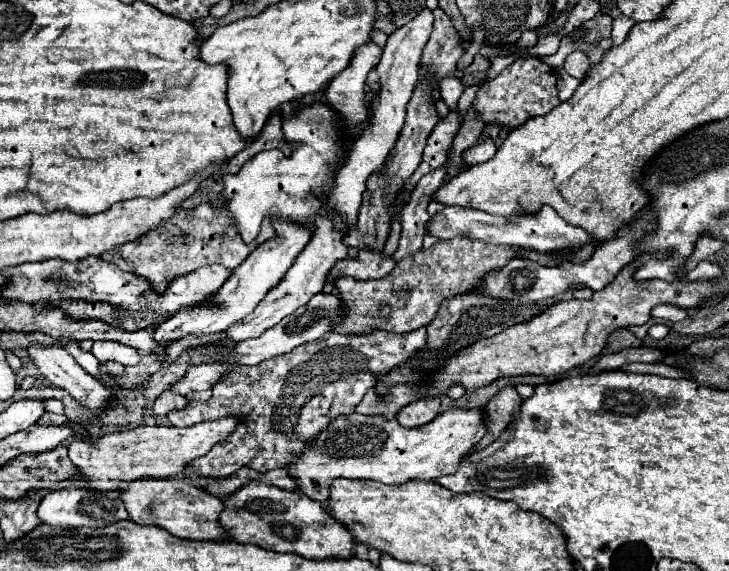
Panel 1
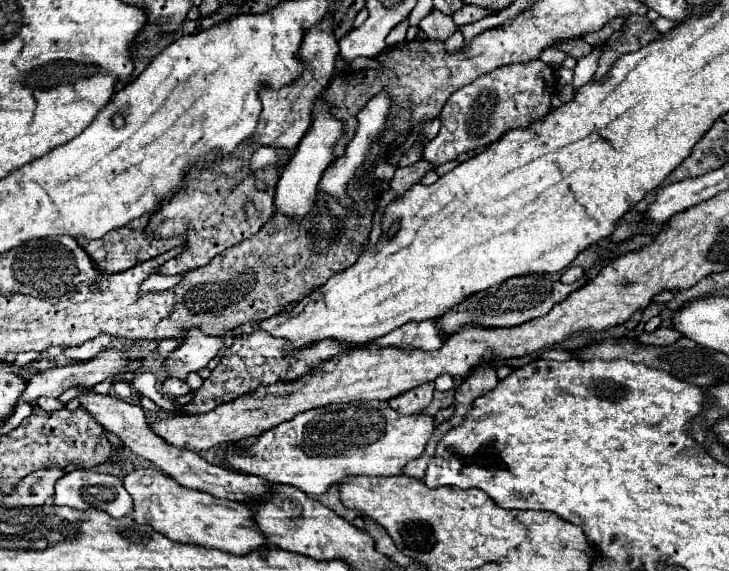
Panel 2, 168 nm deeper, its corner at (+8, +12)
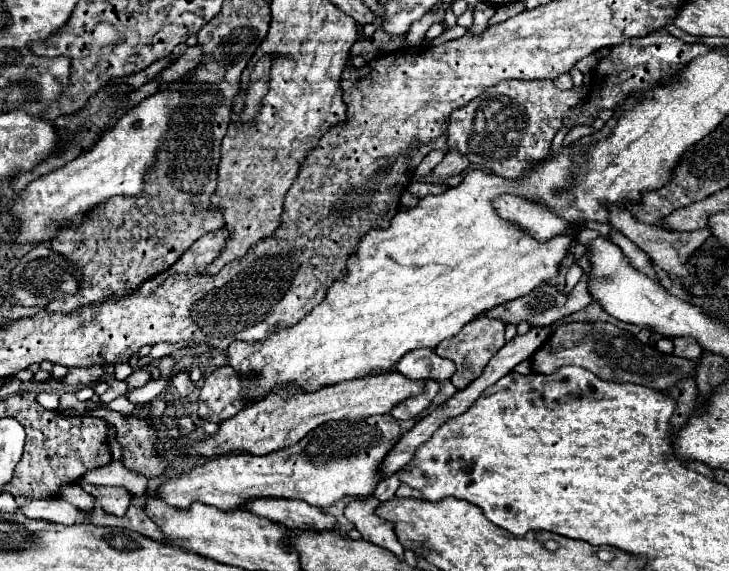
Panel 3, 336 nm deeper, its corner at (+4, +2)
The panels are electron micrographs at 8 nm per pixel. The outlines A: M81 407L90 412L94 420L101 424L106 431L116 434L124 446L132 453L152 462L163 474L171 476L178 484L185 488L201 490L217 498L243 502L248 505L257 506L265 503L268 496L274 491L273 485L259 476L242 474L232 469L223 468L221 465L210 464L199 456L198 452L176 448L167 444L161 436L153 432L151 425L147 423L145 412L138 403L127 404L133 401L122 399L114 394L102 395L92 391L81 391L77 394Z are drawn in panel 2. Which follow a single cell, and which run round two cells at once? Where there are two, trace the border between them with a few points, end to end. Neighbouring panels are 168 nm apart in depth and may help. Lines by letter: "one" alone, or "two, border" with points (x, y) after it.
A: one

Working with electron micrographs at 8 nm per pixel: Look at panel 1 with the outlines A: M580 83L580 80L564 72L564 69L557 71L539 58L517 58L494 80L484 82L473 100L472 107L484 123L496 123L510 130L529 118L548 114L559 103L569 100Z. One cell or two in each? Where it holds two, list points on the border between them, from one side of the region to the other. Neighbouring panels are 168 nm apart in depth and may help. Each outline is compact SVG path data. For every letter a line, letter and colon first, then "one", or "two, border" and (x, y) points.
A: two, border (558, 71), (555, 75), (554, 85), (560, 102)

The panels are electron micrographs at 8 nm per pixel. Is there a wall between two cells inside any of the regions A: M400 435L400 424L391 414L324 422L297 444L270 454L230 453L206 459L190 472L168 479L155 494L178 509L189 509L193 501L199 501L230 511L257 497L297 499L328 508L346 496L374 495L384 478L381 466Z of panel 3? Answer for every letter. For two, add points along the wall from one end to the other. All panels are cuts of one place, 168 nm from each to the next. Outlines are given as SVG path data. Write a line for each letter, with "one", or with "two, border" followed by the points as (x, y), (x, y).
A: one

